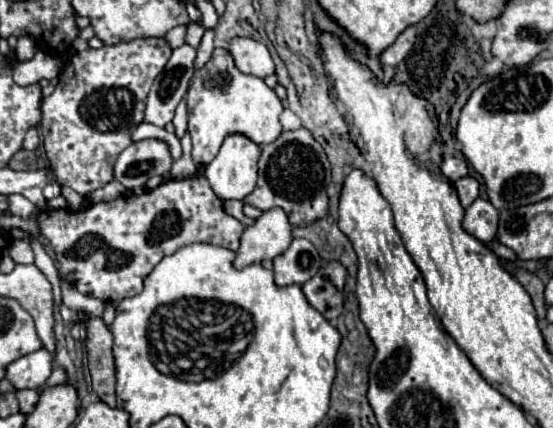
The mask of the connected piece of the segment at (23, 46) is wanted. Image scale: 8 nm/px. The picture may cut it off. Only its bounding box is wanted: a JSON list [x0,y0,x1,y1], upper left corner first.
[17,35,37,61]

